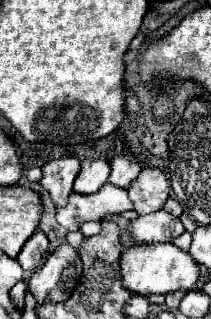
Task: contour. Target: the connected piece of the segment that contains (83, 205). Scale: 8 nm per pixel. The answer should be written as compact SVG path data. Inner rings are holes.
M106 182L96 194L82 196L72 192L68 204L64 208L58 208L56 220L72 232L88 220L102 220L108 214L122 214L126 210L132 210L128 192Z

